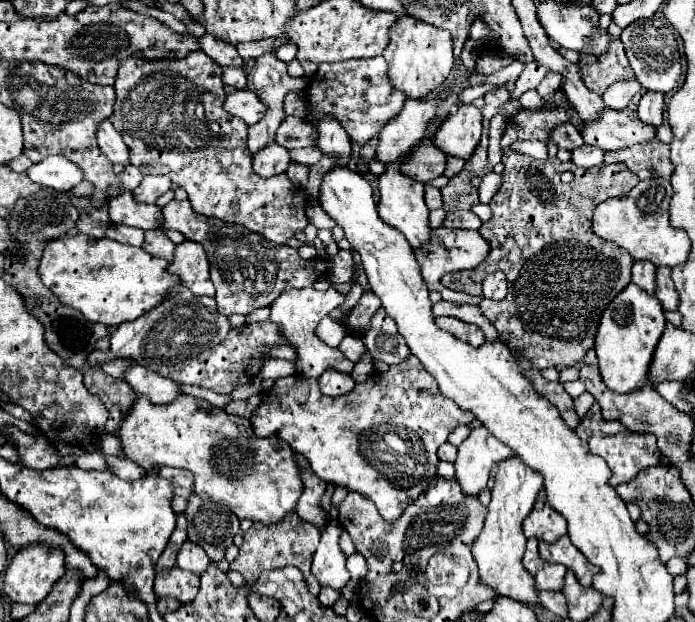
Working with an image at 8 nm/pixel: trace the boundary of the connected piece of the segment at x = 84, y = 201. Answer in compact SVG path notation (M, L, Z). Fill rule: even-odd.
M71 197L71 199L81 213L77 229L91 237L105 237L105 231L111 225L109 215L107 215L107 203L103 203L103 207L99 207L99 209L93 209L89 203L89 197L81 197L81 199Z

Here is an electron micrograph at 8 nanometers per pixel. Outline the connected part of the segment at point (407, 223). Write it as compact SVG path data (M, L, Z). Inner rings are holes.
M399 161L397 163L391 163L387 165L387 171L379 177L379 193L381 193L381 201L379 201L379 217L399 229L407 241L413 245L413 247L419 247L419 245L425 245L429 241L429 209L423 201L423 185L419 185L417 181L411 181L407 175L403 175L399 171Z

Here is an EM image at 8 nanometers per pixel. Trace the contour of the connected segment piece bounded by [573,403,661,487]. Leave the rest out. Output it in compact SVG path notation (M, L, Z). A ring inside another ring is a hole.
M593 403L593 407L589 409L589 413L581 419L581 423L573 429L583 441L587 441L589 445L589 451L595 453L595 455L601 455L609 469L613 471L613 477L611 477L611 485L617 487L625 481L631 481L639 471L647 469L647 467L655 467L659 465L659 459L661 459L661 453L657 449L657 443L655 443L655 437L651 435L639 435L639 433L631 433L627 431L619 421L607 421L601 417L601 409L597 403Z

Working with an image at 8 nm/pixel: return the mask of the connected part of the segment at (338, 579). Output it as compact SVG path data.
M329 521L327 529L321 535L321 541L315 551L313 565L311 565L311 571L317 577L317 581L333 589L343 589L351 579L345 567L347 557L339 549L339 535L341 535L339 523Z

